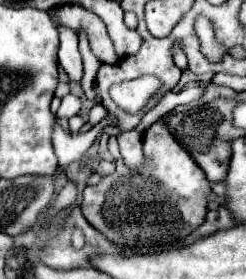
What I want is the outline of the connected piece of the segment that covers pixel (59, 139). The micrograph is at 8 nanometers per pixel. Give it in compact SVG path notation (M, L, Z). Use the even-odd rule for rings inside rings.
M108 112L107 116L100 123L88 131L78 134L63 131L61 125L59 125L59 121L57 121L55 131L53 131L53 147L55 147L55 155L59 159L59 165L65 167L65 165L69 165L73 161L79 161L109 122L116 119L114 114Z

